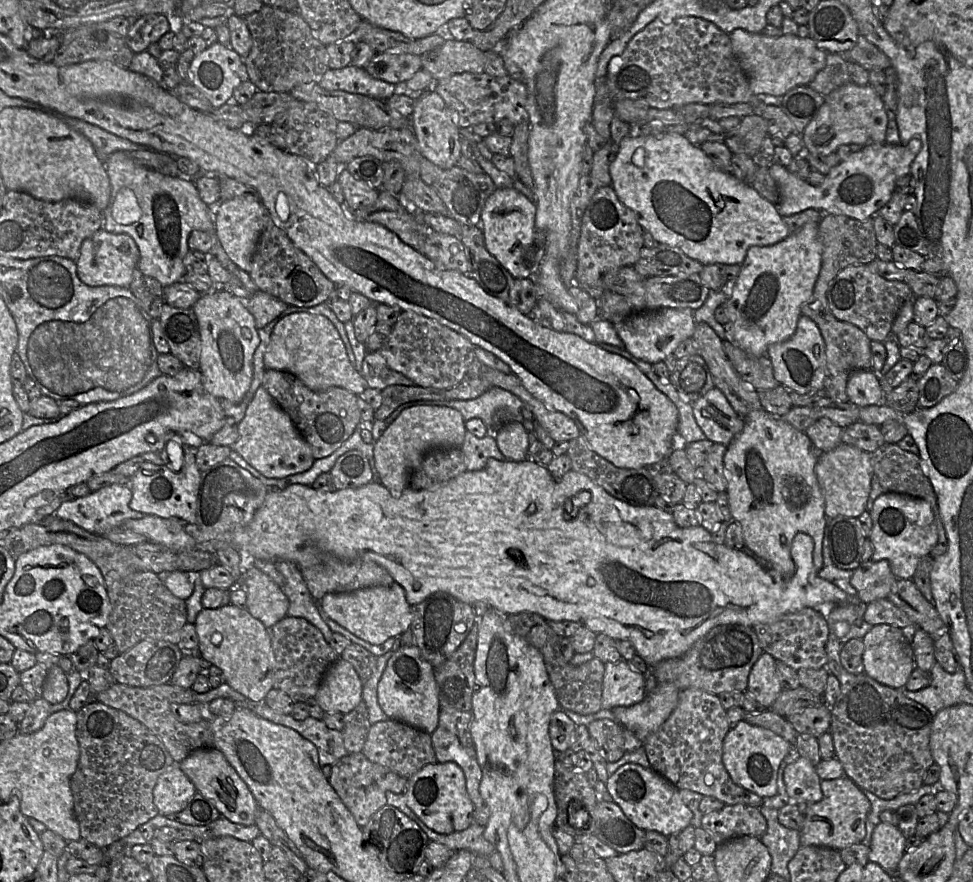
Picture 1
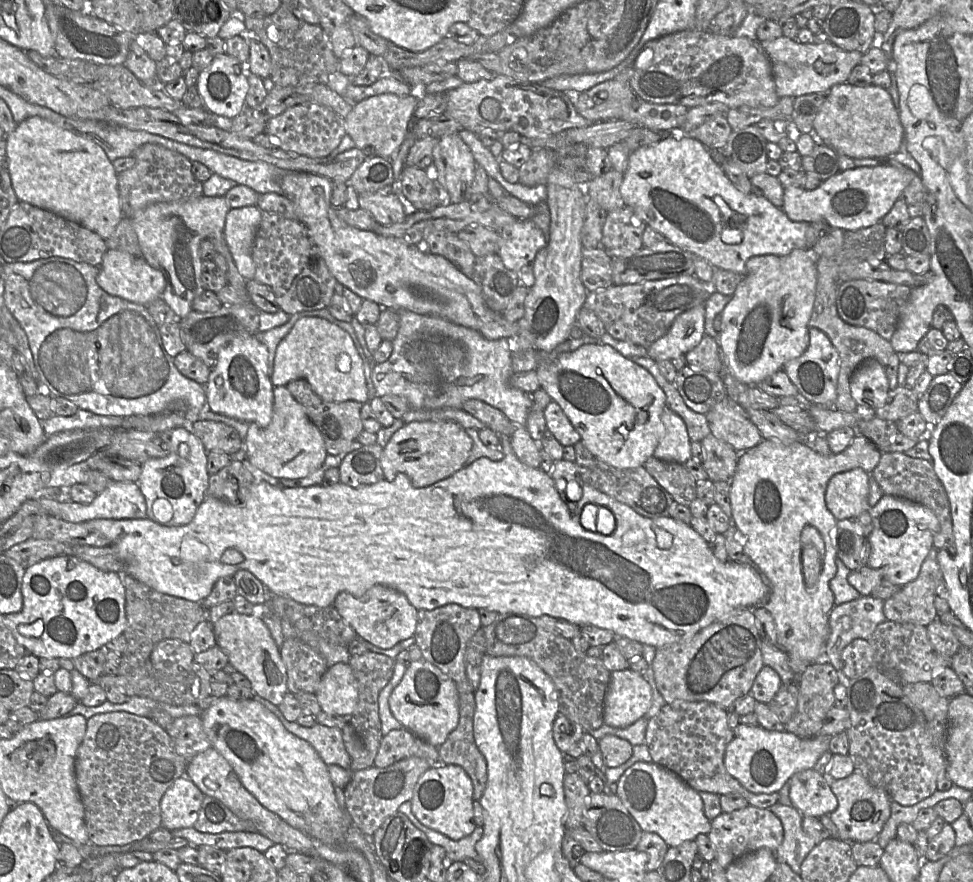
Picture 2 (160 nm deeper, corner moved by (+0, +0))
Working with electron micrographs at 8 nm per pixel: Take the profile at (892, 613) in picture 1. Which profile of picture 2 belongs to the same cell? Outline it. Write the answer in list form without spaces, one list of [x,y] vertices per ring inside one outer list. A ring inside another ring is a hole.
[[[935,548],[931,550],[915,580],[884,601],[883,612],[887,620],[927,626],[938,618],[934,604],[935,591],[944,582],[937,561],[938,551]]]

